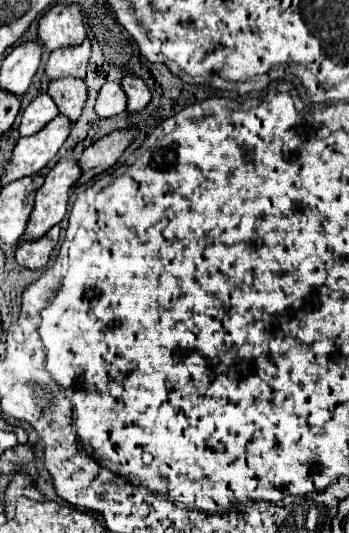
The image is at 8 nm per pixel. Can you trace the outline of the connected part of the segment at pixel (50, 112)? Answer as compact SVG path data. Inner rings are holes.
M41 93L39 97L35 97L29 107L23 111L21 117L21 125L19 125L19 133L21 135L33 135L37 133L41 127L47 125L47 121L51 121L57 115L55 103L51 101L51 97L47 93Z

